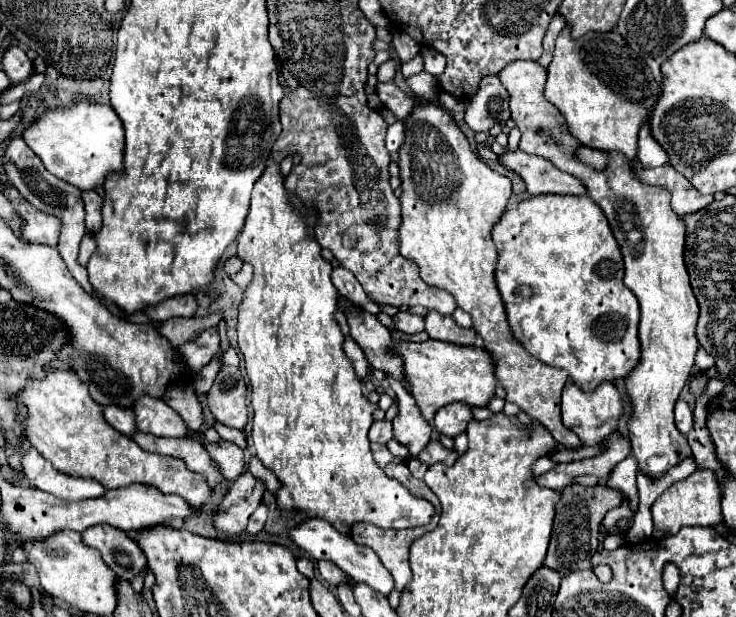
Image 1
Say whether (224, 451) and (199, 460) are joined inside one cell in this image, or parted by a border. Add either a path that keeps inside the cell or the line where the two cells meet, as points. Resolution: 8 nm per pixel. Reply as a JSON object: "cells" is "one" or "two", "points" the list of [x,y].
{"cells":"two","points":[[204,444],[204,447],[207,449],[207,452],[209,453],[209,456],[212,457],[213,464],[216,465],[217,470],[220,472],[223,482]]}

